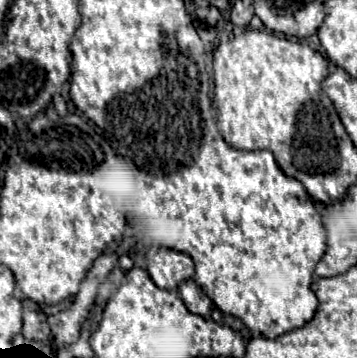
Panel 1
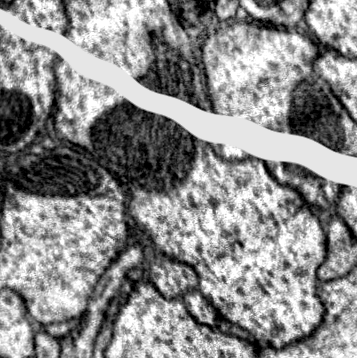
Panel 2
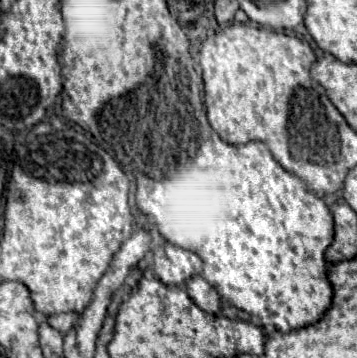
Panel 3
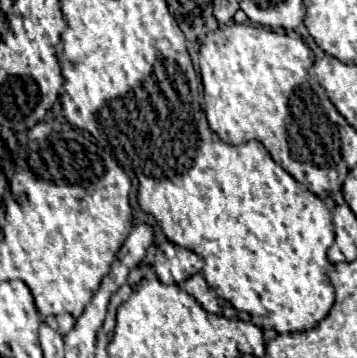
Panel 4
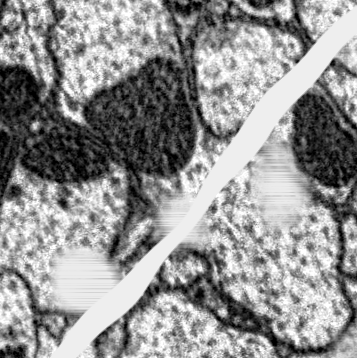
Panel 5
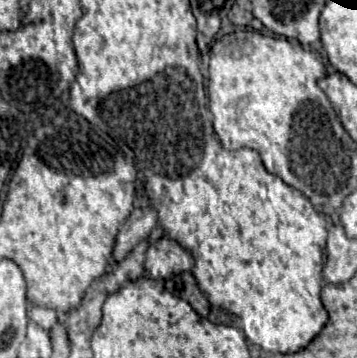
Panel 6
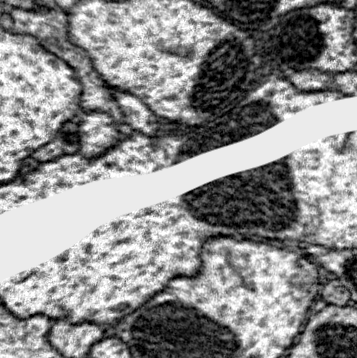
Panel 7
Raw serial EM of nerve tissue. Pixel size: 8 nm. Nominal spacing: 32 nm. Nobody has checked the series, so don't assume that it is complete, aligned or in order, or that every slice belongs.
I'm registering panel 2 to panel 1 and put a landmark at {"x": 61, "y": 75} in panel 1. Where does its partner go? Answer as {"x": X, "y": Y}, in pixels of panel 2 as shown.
{"x": 45, "y": 105}

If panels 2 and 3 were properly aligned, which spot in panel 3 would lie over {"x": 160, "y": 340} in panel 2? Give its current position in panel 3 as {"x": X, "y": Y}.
{"x": 163, "y": 332}

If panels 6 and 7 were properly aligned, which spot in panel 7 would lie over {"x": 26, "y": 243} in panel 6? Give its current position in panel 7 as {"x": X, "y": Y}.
{"x": 148, "y": 14}

